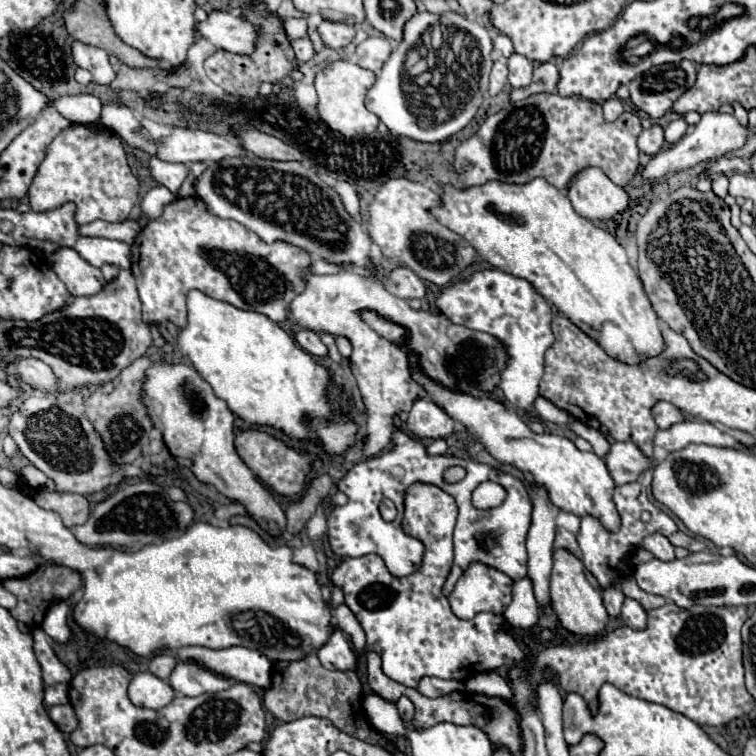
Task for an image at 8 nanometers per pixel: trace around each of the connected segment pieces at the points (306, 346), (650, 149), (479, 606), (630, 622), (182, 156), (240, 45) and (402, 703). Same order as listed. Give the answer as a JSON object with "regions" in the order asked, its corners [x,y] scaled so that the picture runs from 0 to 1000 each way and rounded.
{"regions":[[[[396,437],[390,442],[390,452],[409,468],[414,471],[433,471],[433,460],[430,455],[422,450],[422,442],[414,437]]],[[[864,164],[858,172],[851,172],[848,180],[845,180],[845,185],[843,185],[845,201],[851,201],[856,206],[869,204],[877,196],[877,190],[880,190],[880,185],[877,185],[877,169],[869,167],[869,164]]],[[[628,743],[602,772],[594,788],[597,807],[604,817],[615,820],[634,810],[663,812],[676,796],[676,775],[679,767],[673,762]]],[[[829,791],[824,796],[821,820],[824,820],[827,828],[832,828],[837,833],[853,833],[853,828],[856,828],[856,810],[853,810],[853,804],[845,796]]],[[[229,169],[226,180],[208,188],[208,206],[221,214],[290,214],[292,209],[308,209],[327,204],[316,185],[295,183],[271,172]]],[[[300,13],[276,16],[274,29],[261,32],[261,40],[263,40],[263,48],[274,50],[276,56],[282,56],[282,58],[287,58],[295,66],[308,69],[308,71],[335,71],[335,66],[340,63],[340,45],[345,45],[345,34],[329,29],[321,21],[313,21],[311,16],[300,16]]],[[[530,923],[530,926],[526,926],[524,929],[525,939],[528,939],[528,944],[530,944],[530,950],[533,950],[533,955],[544,955],[548,943],[549,943],[549,935],[544,926],[541,923]]]]}

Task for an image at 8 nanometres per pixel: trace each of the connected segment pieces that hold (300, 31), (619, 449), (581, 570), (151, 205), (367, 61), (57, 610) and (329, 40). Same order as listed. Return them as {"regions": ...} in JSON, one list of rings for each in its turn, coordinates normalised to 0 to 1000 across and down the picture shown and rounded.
{"regions":[[[[377,24],[374,26],[374,40],[377,40],[377,48],[382,50],[382,56],[390,56],[393,50],[403,50],[406,48],[406,26],[398,24]]],[[[811,585],[808,598],[800,603],[808,632],[816,643],[843,638],[843,632],[869,614],[866,606],[848,601],[837,585]]],[[[734,728],[734,746],[729,757],[729,802],[747,833],[763,841],[795,839],[806,823],[806,812],[795,794],[795,780],[784,778],[774,765],[779,759],[769,741],[763,741],[750,728]]],[[[208,246],[208,249],[197,251],[197,254],[192,257],[189,267],[187,267],[187,278],[189,278],[189,286],[184,288],[187,299],[192,299],[192,294],[200,291],[200,288],[213,286],[213,275],[216,275],[218,270],[229,267],[229,265],[231,265],[231,259],[229,259],[218,246]]],[[[488,48],[483,56],[478,56],[472,61],[470,74],[467,74],[467,82],[475,85],[478,90],[501,95],[504,87],[512,82],[512,77],[515,77],[517,69],[520,69],[520,58],[517,58],[515,50]]],[[[70,796],[70,802],[65,802],[65,807],[62,807],[54,828],[70,847],[89,849],[94,841],[89,815],[91,815],[91,802],[86,796]]],[[[430,26],[430,29],[422,32],[422,45],[425,45],[425,53],[427,53],[430,61],[454,63],[467,53],[470,37],[462,34],[462,32],[454,32],[454,29]]]]}

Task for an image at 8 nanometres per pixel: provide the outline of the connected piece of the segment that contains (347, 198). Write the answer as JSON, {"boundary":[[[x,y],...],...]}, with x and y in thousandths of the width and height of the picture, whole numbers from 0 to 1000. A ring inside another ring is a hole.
{"boundary":[[[446,241],[443,251],[451,259],[451,267],[454,267],[456,278],[472,288],[475,280],[478,280],[478,275],[475,275],[475,259],[472,259],[470,249],[464,243],[459,243],[459,241]]]}

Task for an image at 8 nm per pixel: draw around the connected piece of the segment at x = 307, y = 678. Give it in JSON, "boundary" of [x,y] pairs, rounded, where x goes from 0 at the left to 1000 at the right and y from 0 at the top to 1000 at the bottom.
{"boundary":[[[406,865],[398,873],[390,876],[364,876],[361,878],[361,899],[358,907],[351,915],[351,937],[356,942],[366,942],[366,952],[385,955],[401,947],[411,947],[411,942],[422,942],[422,950],[438,952],[448,966],[454,966],[462,974],[470,974],[480,981],[509,987],[517,997],[522,995],[522,984],[512,979],[507,971],[501,971],[483,950],[480,934],[478,934],[478,902],[467,886],[451,889],[451,886],[430,886],[417,865]]]}

